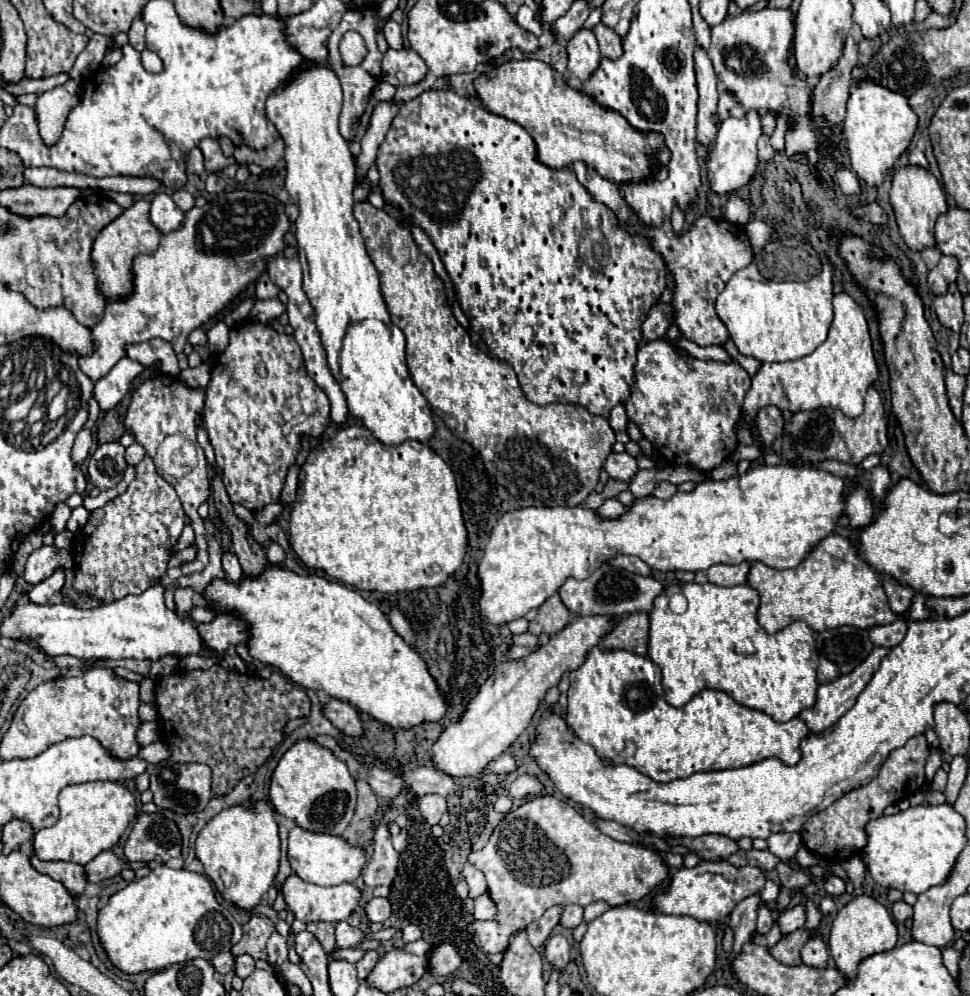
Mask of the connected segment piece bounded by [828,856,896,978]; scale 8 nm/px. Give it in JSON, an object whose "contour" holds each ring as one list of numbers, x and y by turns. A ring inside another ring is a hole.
{"contour":[[852,856,852,858,844,860,842,866,848,872,848,876,856,888,856,896,838,912,838,916,832,924,832,930,830,930,828,946,830,946,830,954,836,962,836,968,846,978,854,978,854,974,858,974,858,962,862,962,862,958,870,958,870,954,886,952,896,946,896,924,892,922,888,910,880,902,862,894,862,880,866,874,866,864,862,862,862,858]]}

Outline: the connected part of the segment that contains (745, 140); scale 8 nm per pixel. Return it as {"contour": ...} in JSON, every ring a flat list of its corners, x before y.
{"contour":[[748,110,742,118,728,118,726,122,722,122,716,136,716,148,712,150,712,156,708,160,708,180,716,194,728,194,748,184,758,164,756,140,760,138,760,134,760,114,756,110]]}

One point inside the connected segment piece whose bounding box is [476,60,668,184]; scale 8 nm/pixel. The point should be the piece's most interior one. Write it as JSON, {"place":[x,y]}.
{"place":[566,125]}

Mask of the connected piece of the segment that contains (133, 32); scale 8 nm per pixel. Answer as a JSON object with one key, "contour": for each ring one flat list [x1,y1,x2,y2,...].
{"contour":[[134,20,132,22,132,28,128,32,128,38,130,38,130,46,138,52,142,52,146,48,146,42,144,42,144,22,142,20]]}

